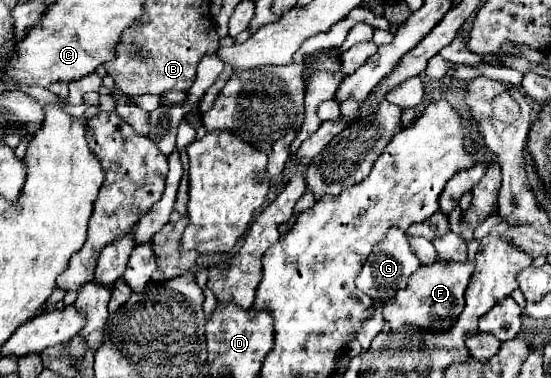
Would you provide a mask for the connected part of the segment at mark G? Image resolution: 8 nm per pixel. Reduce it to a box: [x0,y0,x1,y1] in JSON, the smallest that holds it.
[357,228,421,306]

